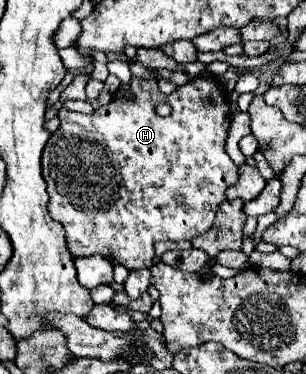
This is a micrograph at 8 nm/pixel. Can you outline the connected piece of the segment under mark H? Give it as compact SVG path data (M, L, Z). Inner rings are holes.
M195 77L191 83L183 85L183 87L177 87L171 95L163 95L159 89L157 89L157 81L137 81L137 79L131 79L131 93L133 93L133 103L125 103L123 97L119 97L119 93L113 95L113 101L101 109L97 109L95 113L91 115L83 115L83 113L77 113L77 111L69 111L65 107L59 109L59 119L61 119L61 125L59 129L49 137L45 149L43 149L43 159L41 159L41 165L43 165L43 179L47 181L47 193L51 197L49 201L49 213L55 221L59 221L65 231L67 231L67 245L69 245L69 251L75 255L75 257L81 257L81 255L93 255L93 253L101 253L103 257L109 259L109 255L115 257L115 263L117 265L123 265L127 269L143 269L143 267L151 267L151 259L155 255L153 251L153 243L155 241L181 241L181 239L187 239L191 241L193 237L205 233L211 225L213 225L213 219L215 219L215 211L217 207L227 199L225 197L225 191L227 187L235 185L237 181L237 165L231 161L231 157L225 153L225 139L227 139L227 129L229 129L229 123L231 123L231 117L229 117L229 93L223 91L215 77ZM157 103L169 103L171 105L171 115L169 117L161 117L155 113L155 105Z

